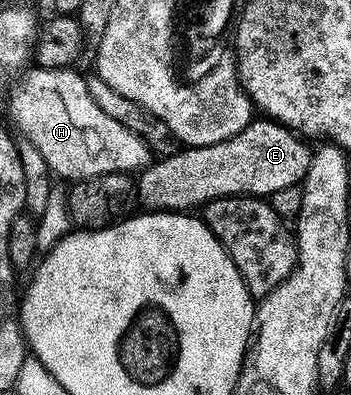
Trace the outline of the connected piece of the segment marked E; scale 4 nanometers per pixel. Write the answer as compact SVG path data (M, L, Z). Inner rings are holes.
M252 120L243 131L220 143L209 144L207 147L179 148L176 154L168 158L152 161L138 175L133 190L139 193L140 207L151 212L191 212L215 198L233 198L236 196L271 196L267 194L279 194L290 186L298 187L309 172L312 147L307 147L304 141L295 131L279 125L270 120Z

